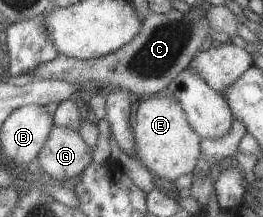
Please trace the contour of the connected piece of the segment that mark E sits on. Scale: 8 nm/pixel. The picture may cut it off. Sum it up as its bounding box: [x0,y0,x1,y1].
[131,94,200,182]

